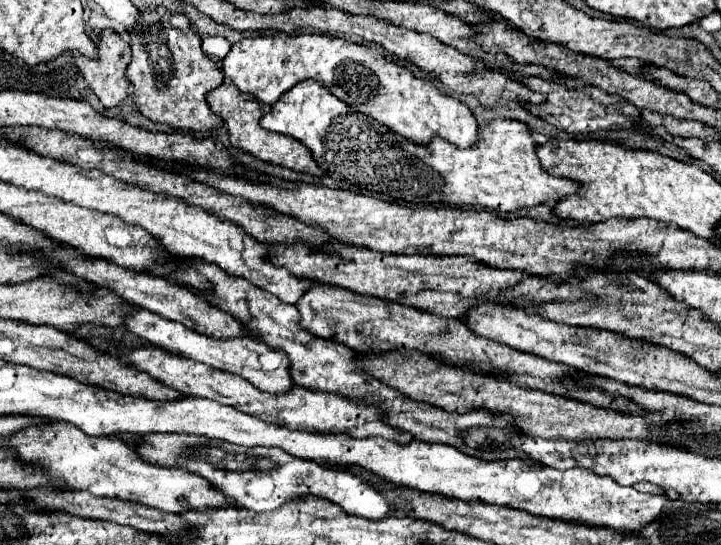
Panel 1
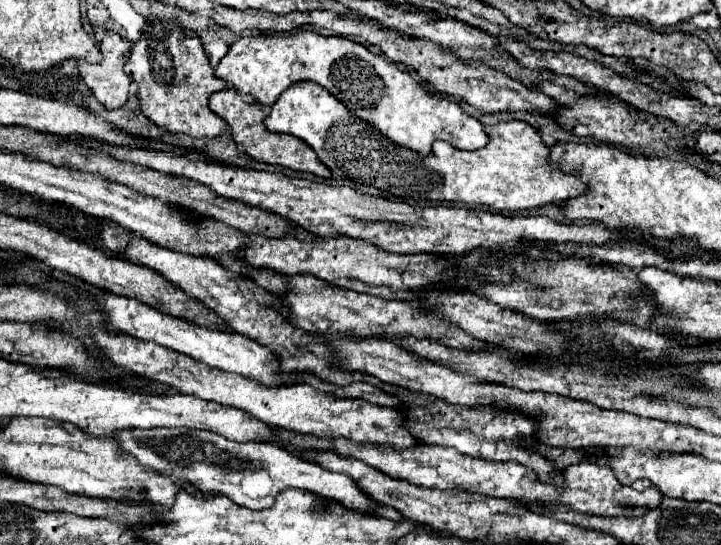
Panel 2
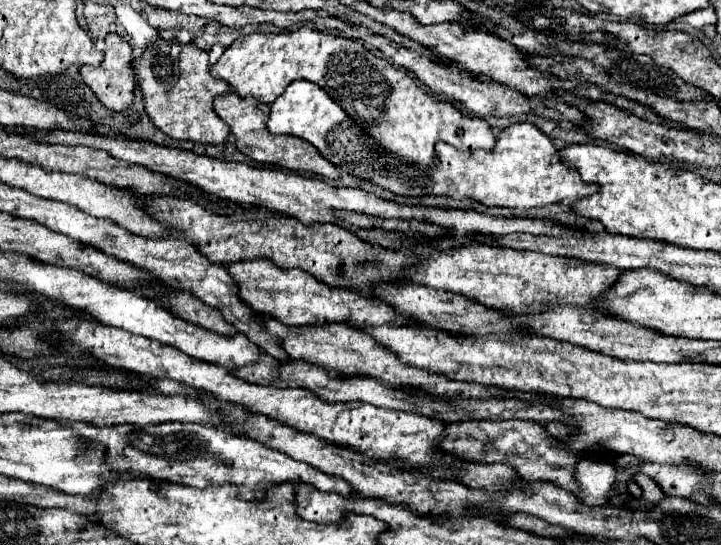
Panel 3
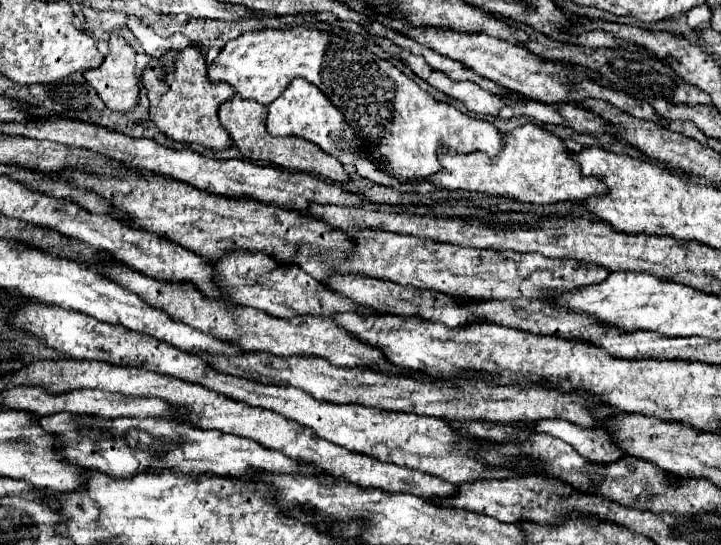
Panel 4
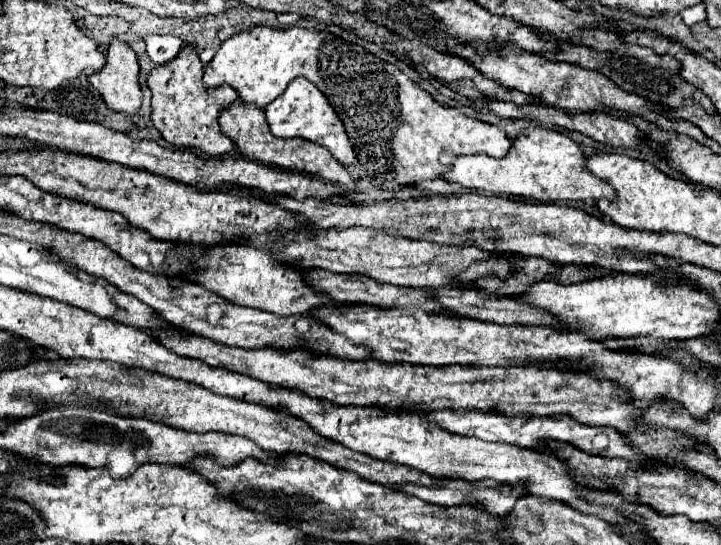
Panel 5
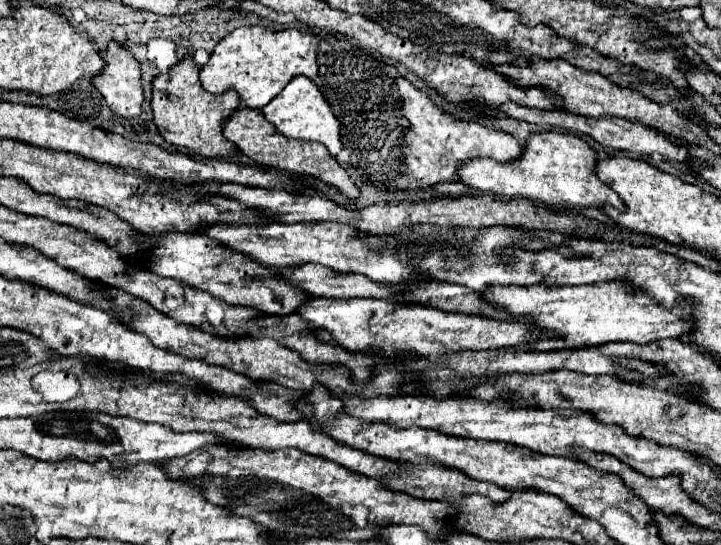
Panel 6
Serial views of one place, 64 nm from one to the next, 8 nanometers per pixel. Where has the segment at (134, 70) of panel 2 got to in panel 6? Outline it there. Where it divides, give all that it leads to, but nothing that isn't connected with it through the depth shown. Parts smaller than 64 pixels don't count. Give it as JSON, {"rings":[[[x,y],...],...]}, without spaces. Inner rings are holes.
{"rings":[[[186,54],[186,60],[180,60],[168,72],[154,76],[152,80],[152,114],[154,124],[160,136],[174,146],[182,146],[204,158],[226,158],[236,152],[236,148],[222,136],[222,120],[238,108],[238,94],[226,90],[224,94],[208,94],[198,80],[200,66]]]}

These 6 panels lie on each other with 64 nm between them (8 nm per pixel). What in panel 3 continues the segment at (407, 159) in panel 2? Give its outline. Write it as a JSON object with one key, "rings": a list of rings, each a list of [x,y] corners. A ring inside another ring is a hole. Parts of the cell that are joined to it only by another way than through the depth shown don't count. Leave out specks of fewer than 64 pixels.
{"rings":[[[308,80],[292,82],[270,106],[266,126],[272,134],[292,134],[310,142],[320,156],[332,162],[340,172],[378,184],[398,196],[450,196],[454,200],[470,198],[486,206],[532,208],[554,202],[576,202],[598,192],[596,184],[582,182],[580,174],[560,162],[558,150],[546,134],[530,122],[516,122],[496,134],[494,150],[460,152],[446,142],[436,144],[436,166],[418,168],[386,152],[364,132],[350,116],[316,84]]]}

